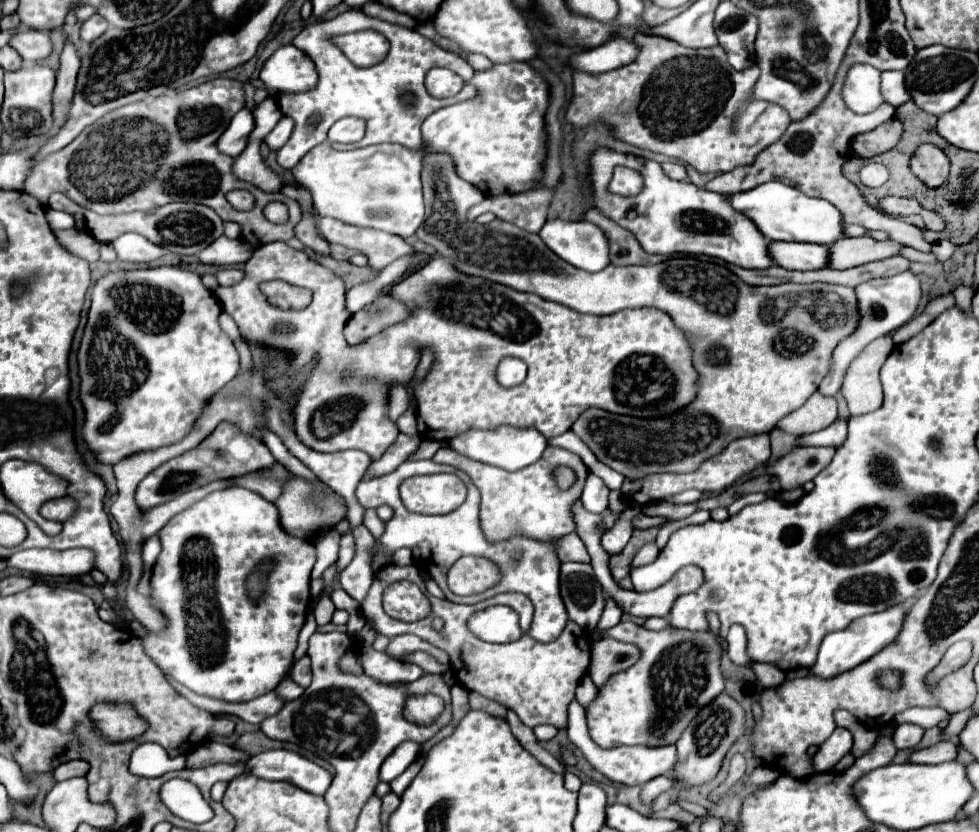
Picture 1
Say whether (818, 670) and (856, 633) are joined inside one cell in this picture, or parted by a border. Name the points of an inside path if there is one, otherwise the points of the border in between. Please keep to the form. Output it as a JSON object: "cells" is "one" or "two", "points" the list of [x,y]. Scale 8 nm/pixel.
{"cells":"one","points":[[825,668]]}

